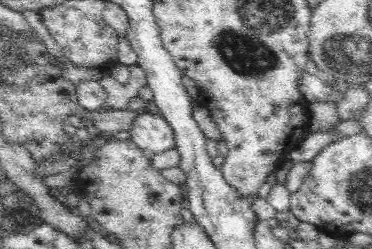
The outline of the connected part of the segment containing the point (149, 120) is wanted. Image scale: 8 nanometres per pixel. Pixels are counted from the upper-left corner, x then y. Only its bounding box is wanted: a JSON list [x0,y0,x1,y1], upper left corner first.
[129,112,176,155]

